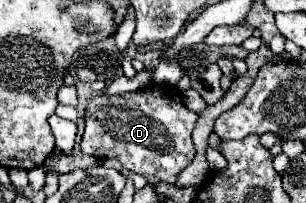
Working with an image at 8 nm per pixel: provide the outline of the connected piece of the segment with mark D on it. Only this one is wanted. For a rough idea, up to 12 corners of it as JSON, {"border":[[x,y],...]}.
{"border":[[176,86],[98,94],[80,150],[150,186],[192,162]]}

